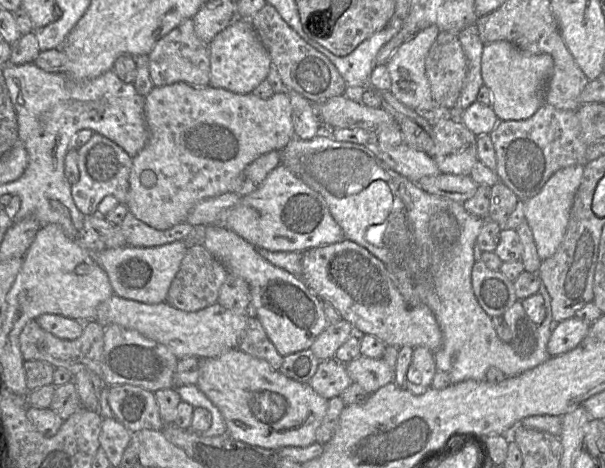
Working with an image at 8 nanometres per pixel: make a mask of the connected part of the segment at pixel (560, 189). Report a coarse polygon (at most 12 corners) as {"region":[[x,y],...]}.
{"region":[[583,165],[559,169],[524,201],[541,261],[563,241]]}

